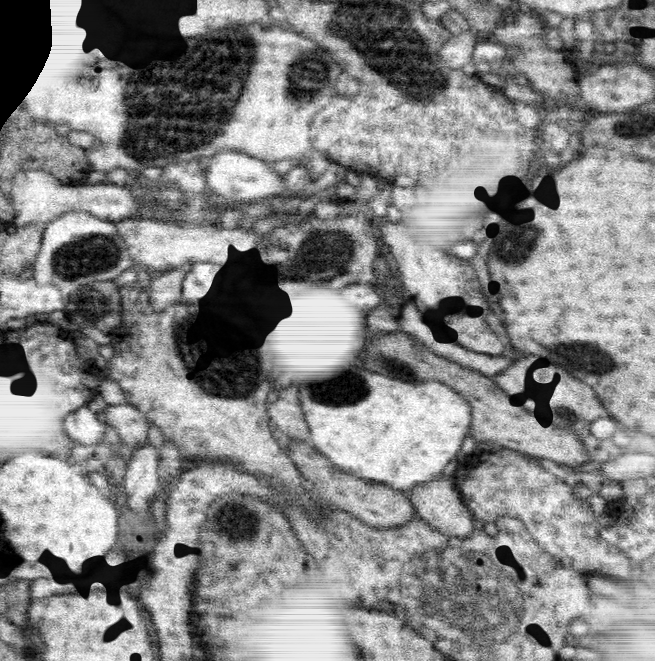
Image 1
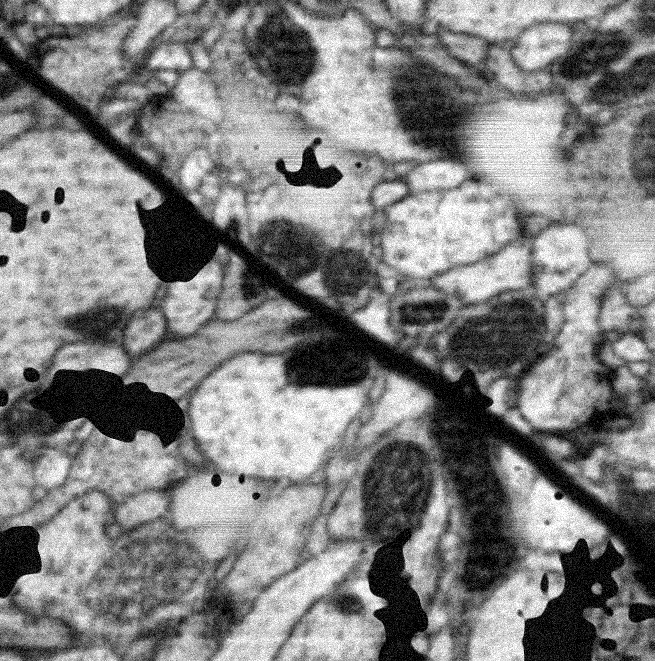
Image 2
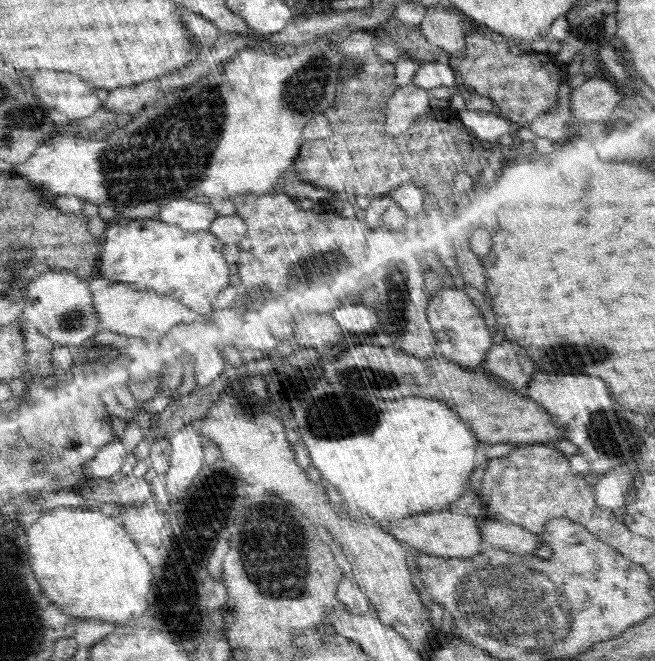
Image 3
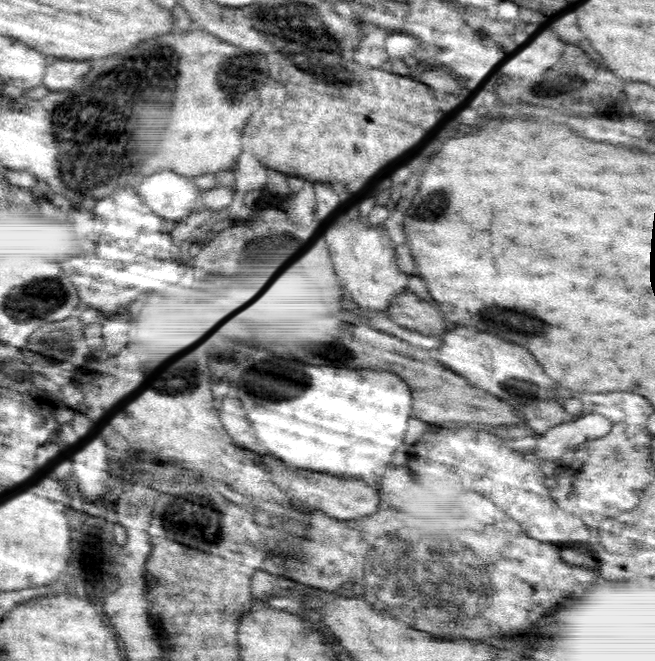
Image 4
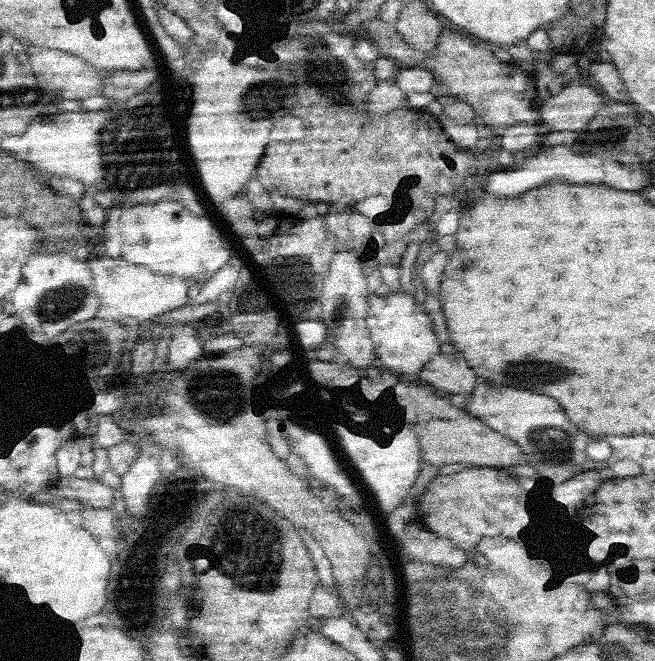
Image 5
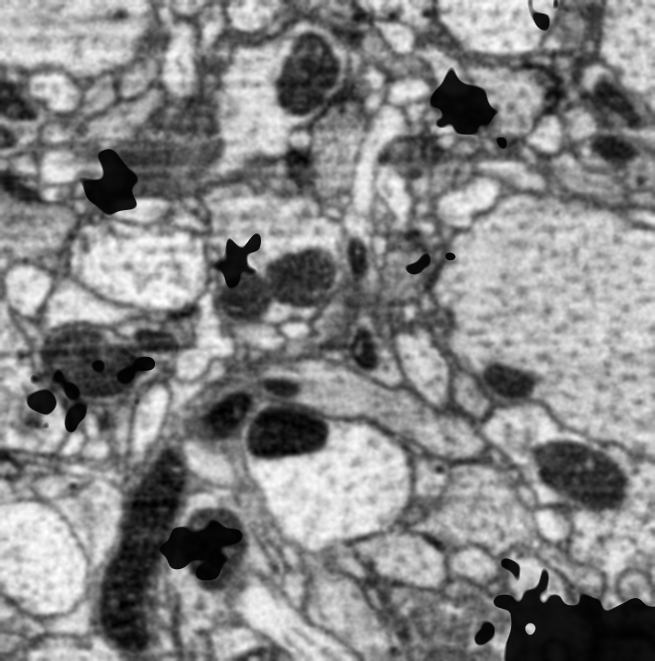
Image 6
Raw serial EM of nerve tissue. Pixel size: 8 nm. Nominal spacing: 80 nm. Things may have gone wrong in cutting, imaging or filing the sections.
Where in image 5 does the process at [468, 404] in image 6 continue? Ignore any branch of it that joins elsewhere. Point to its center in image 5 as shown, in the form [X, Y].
[449, 373]

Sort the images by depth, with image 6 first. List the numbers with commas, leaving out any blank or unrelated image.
6, 2, 3, 5, 4, 1

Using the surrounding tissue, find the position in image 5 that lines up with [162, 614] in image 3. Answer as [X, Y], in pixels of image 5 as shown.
[115, 612]

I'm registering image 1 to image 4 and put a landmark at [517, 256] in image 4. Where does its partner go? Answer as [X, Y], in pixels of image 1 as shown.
[588, 300]

